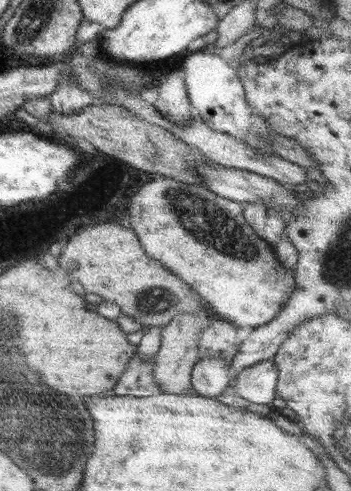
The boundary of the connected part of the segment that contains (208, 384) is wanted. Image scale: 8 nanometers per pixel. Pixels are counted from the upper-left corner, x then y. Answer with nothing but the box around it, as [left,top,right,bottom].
[191,356,232,398]

